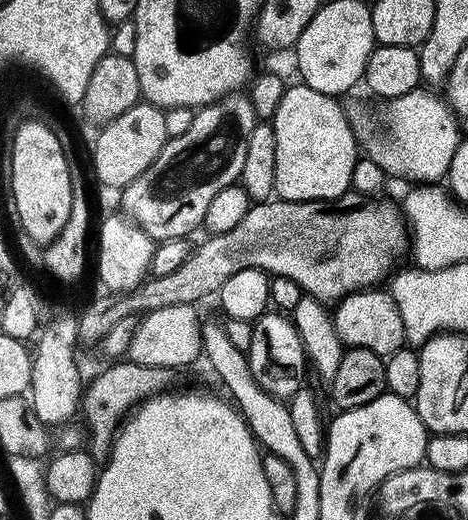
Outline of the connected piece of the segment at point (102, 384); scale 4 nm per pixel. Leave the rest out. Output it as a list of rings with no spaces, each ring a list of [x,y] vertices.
[[[115,360],[111,367],[100,369],[95,379],[86,383],[81,394],[81,421],[87,427],[89,453],[96,463],[102,464],[111,455],[111,444],[127,415],[145,398],[162,394],[177,376],[174,369],[165,367],[147,367],[130,360]]]

